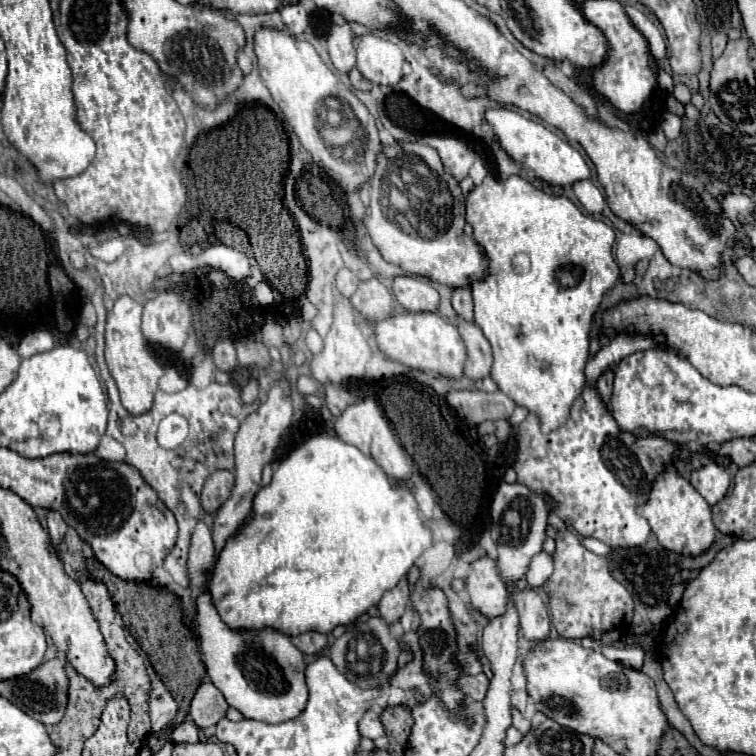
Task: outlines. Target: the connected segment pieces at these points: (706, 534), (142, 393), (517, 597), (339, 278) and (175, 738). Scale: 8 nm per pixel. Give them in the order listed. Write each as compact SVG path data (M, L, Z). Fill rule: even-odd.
M668 466L662 474L658 474L652 482L650 494L646 504L638 506L638 512L650 522L652 534L656 534L656 540L666 548L674 550L678 554L696 556L710 548L714 542L714 522L710 514L708 502L700 496L700 492L686 480L674 466Z
M120 296L106 318L106 364L120 390L120 400L130 414L144 414L152 408L154 392L158 388L158 378L164 368L158 364L152 348L140 332L140 302L130 296Z
M532 588L516 590L512 594L512 600L520 616L520 628L524 638L532 642L546 640L550 636L550 616L548 606L540 598L540 594Z
M342 268L342 270L336 274L336 286L338 286L338 290L340 290L346 298L350 298L352 292L356 290L356 286L358 286L358 278L356 278L348 268Z
M186 720L172 732L170 742L198 742L198 732L198 726L192 720Z

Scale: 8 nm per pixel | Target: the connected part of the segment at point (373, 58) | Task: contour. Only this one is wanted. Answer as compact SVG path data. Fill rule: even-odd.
M362 34L354 38L354 46L358 52L356 68L366 80L382 86L400 82L404 54L396 44L374 34Z

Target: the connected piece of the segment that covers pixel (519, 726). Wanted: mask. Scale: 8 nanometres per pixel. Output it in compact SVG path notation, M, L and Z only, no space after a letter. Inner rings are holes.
M512 706L510 712L512 712L512 726L514 726L522 736L526 736L526 734L530 732L530 720L528 720L518 708L514 708L514 706Z

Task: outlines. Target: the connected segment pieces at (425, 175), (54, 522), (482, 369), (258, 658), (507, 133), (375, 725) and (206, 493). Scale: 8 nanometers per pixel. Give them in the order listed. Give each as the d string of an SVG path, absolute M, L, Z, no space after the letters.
M394 142L390 146L384 146L384 154L378 156L374 178L358 192L366 202L364 226L384 260L400 266L406 274L426 276L432 282L440 282L450 288L464 288L476 280L486 278L488 258L482 246L474 238L464 234L466 198L460 190L458 180L444 170L434 148L418 142Z
M48 510L48 532L50 532L50 538L54 542L60 542L64 538L66 530L68 530L68 526L62 520L62 516L58 512L54 512L54 510Z
M460 320L458 330L460 330L462 340L466 344L466 350L468 350L464 374L470 380L482 380L482 378L490 376L492 350L490 350L490 342L484 338L482 330L476 324L466 322L466 320Z
M208 590L198 596L198 630L202 638L202 662L214 686L222 690L226 702L240 710L246 718L280 724L296 718L308 702L308 688L304 680L304 654L290 642L288 636L266 630L230 630L212 606Z
M504 106L488 108L484 112L484 118L490 124L494 136L498 138L502 150L508 154L508 158L518 158L520 164L524 164L526 168L532 168L544 182L570 186L578 180L590 178L590 168L582 158L582 154L576 148L572 148L566 140L556 136L552 130L548 130L544 124L524 118L524 114L516 110L508 110Z
M368 710L368 712L364 714L364 718L362 718L362 722L360 722L358 728L360 728L360 734L362 734L362 736L372 738L372 740L378 740L378 738L384 736L384 726L382 726L378 714L372 712L372 710Z
M214 470L202 488L202 508L206 512L218 510L232 494L234 488L234 474L230 470Z

